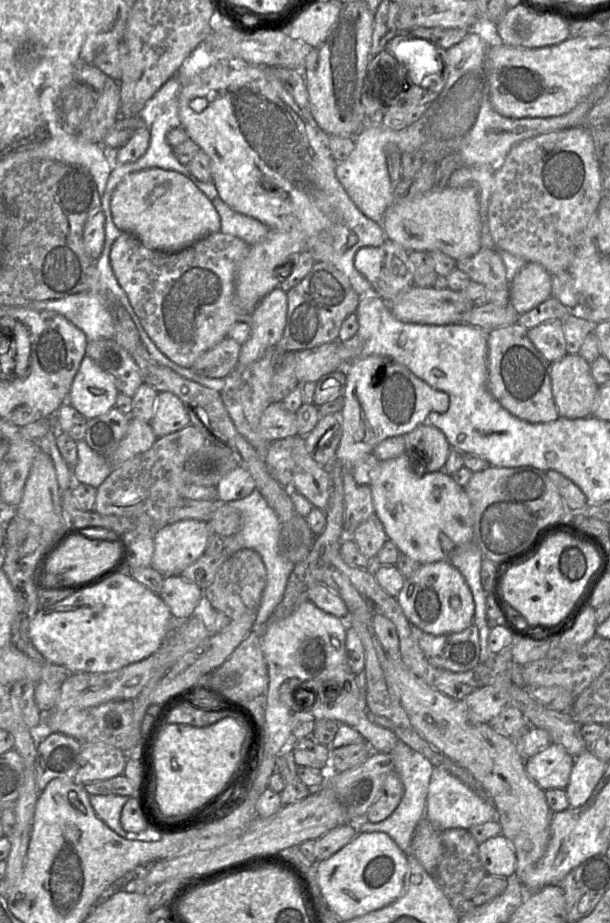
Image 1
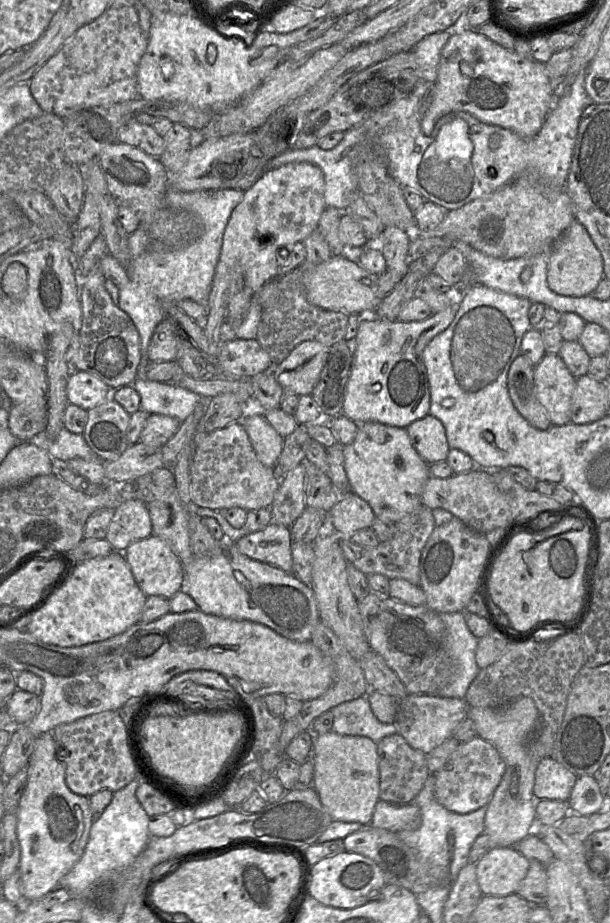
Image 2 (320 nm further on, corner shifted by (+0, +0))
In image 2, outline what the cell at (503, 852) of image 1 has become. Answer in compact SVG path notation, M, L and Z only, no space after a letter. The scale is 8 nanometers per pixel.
M492 847L475 864L483 895L514 894L525 878L530 863L515 847Z

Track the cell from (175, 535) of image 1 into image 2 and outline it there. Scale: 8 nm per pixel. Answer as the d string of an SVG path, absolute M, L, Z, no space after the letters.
M152 534L135 541L123 551L123 554L137 585L147 597L154 595L170 599L184 587L182 563L168 543L159 536Z

